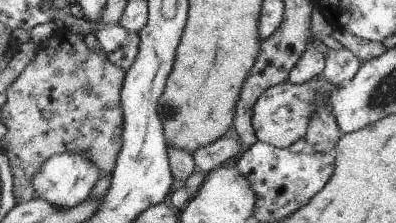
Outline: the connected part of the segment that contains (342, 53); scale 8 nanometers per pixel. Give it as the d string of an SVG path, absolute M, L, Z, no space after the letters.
M346 48L328 49L324 58L324 69L321 77L332 85L340 86L352 79L359 70L359 59Z

